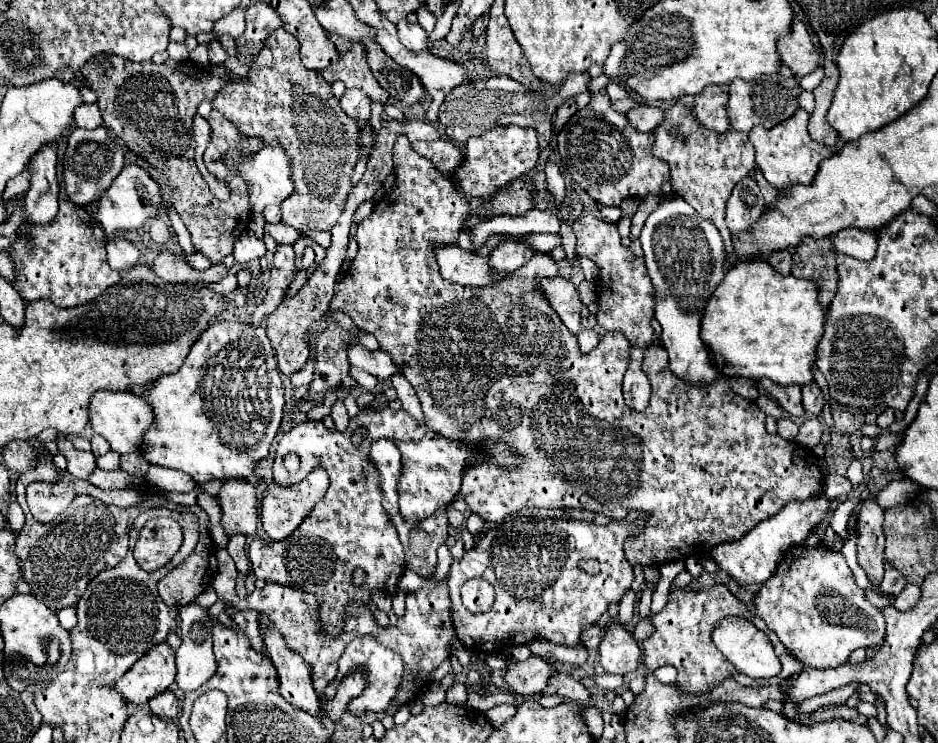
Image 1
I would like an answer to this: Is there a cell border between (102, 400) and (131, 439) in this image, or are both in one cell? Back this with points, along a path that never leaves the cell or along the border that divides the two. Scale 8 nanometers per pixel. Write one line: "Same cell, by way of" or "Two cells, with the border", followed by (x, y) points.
Same cell, by way of (130, 429)

